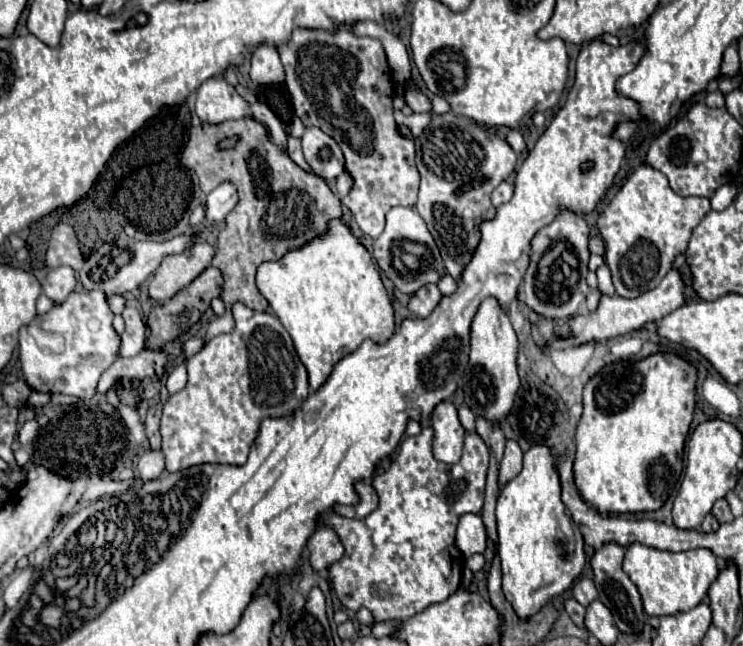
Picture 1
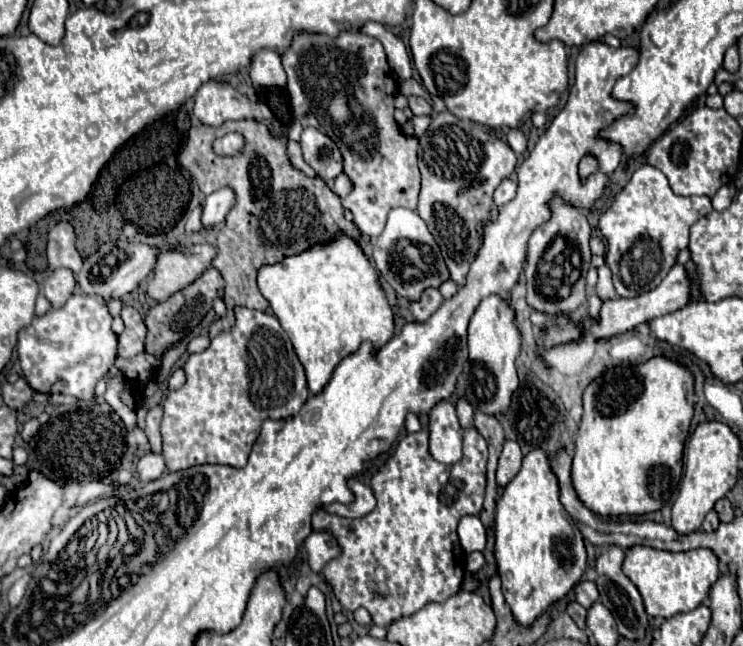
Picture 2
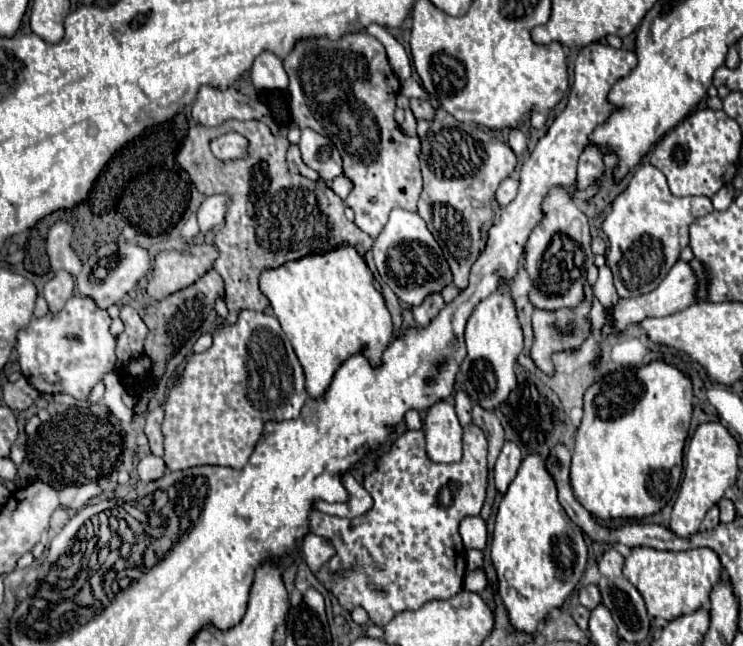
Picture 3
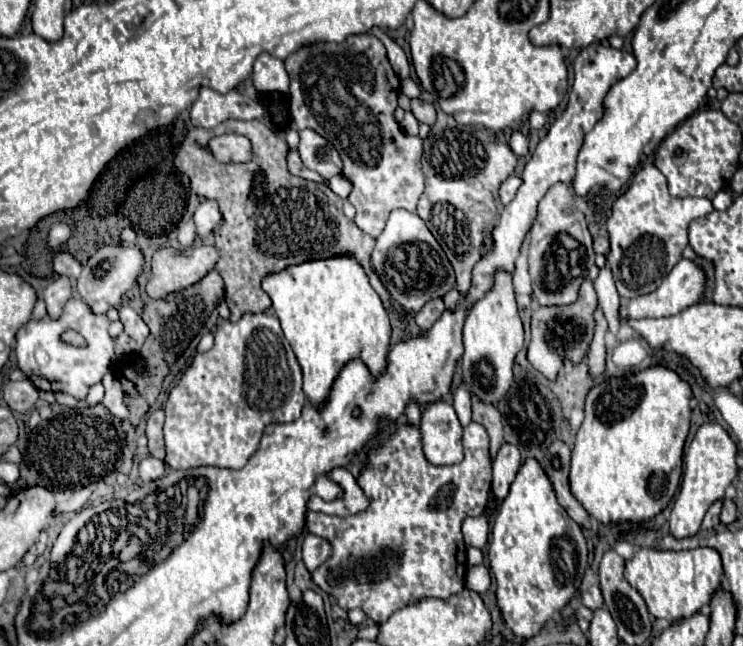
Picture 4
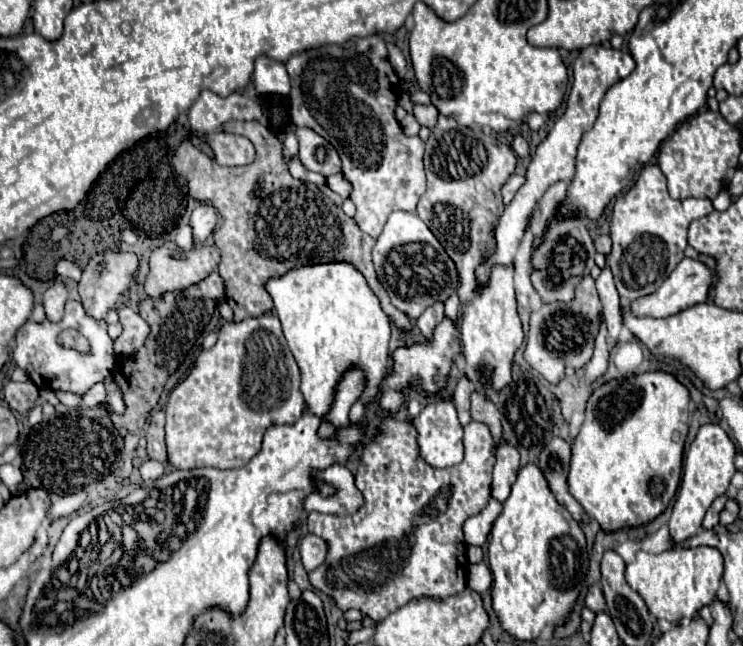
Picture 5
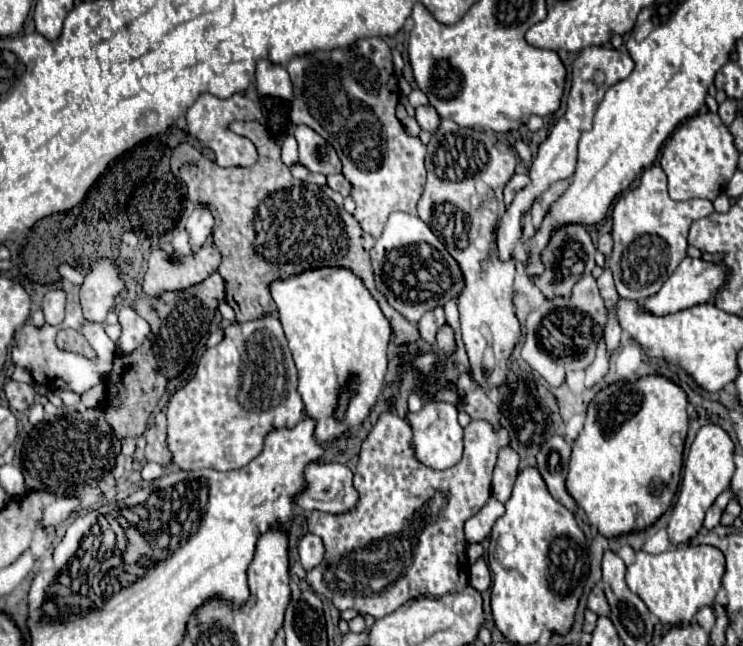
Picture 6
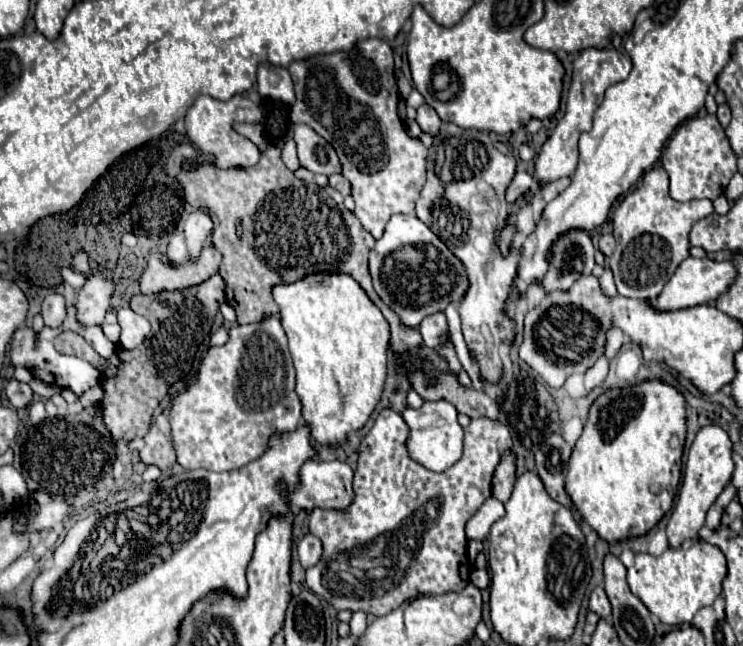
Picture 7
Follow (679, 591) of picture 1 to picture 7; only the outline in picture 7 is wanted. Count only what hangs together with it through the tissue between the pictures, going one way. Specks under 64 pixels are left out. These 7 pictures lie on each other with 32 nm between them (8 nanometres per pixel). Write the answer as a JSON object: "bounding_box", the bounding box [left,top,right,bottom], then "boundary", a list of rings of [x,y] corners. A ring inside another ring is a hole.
{"bounding_box":[626,542,726,626],"boundary":[[[690,542],[680,548],[668,548],[660,556],[644,552],[636,554],[634,566],[628,568],[626,582],[646,608],[660,618],[660,622],[676,626],[690,622],[700,608],[712,606],[716,596],[722,592],[724,576],[726,558],[722,550],[708,542]]]}

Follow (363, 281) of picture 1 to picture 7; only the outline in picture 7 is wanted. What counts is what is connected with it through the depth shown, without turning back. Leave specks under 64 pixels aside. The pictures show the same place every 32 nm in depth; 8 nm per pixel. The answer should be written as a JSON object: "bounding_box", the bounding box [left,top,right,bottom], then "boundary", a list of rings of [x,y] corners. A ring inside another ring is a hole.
{"bounding_box":[272,274,390,446],"boundary":[[[308,274],[290,284],[276,284],[272,296],[280,308],[280,322],[290,342],[290,354],[296,368],[296,394],[302,400],[302,416],[310,424],[312,438],[318,444],[336,446],[346,440],[350,430],[366,424],[380,400],[386,378],[390,326],[366,290],[350,274]]]}

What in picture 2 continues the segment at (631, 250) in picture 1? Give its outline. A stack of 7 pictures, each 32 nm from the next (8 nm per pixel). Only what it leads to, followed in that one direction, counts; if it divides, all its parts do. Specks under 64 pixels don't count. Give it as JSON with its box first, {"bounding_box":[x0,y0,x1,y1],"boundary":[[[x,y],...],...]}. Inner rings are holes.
{"bounding_box":[598,164,712,298],"boundary":[[[642,164],[598,220],[606,238],[604,258],[612,270],[616,294],[634,298],[654,290],[676,264],[676,256],[688,246],[692,224],[708,212],[712,212],[708,196],[676,196],[658,168]]]}

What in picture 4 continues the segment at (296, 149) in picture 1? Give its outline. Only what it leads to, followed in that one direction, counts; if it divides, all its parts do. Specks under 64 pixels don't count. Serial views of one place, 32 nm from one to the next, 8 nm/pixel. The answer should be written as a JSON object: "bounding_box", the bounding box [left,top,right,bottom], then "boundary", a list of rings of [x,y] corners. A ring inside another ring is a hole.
{"bounding_box":[288,148,322,182],"boundary":[[[296,148],[288,152],[288,170],[290,170],[294,176],[302,176],[302,178],[306,178],[306,180],[322,182],[322,178],[320,178],[316,172],[308,170],[308,168],[302,164],[302,160],[300,160],[300,154],[298,154],[298,150],[296,150]]]}

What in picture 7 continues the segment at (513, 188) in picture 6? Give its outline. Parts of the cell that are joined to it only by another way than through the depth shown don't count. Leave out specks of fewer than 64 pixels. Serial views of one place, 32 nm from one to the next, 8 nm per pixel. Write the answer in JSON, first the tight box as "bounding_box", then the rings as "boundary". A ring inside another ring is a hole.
{"bounding_box":[506,172,532,204],"boundary":[[[518,172],[514,178],[512,178],[512,182],[510,182],[510,186],[506,188],[506,202],[508,204],[514,204],[514,200],[516,200],[516,196],[520,196],[522,192],[526,192],[530,186],[532,186],[532,176],[528,174],[528,172]]]}

